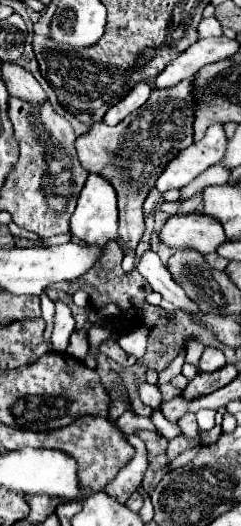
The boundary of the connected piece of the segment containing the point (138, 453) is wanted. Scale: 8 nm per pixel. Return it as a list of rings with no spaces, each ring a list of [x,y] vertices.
[[[124,435],[124,438],[135,448],[135,455],[131,459],[131,463],[127,463],[111,481],[111,485],[107,485],[103,489],[103,493],[107,493],[109,497],[119,499],[121,503],[127,501],[127,497],[137,491],[137,487],[143,481],[143,473],[147,469],[147,449],[143,445],[143,441],[137,435]]]

